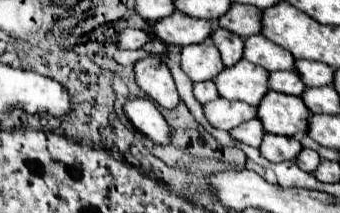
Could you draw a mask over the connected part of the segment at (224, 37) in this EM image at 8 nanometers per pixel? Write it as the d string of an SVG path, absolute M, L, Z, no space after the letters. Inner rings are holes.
M213 28L209 40L215 44L215 48L221 54L223 64L235 64L237 60L241 60L241 48L243 48L243 40L237 34L231 34L225 28Z

